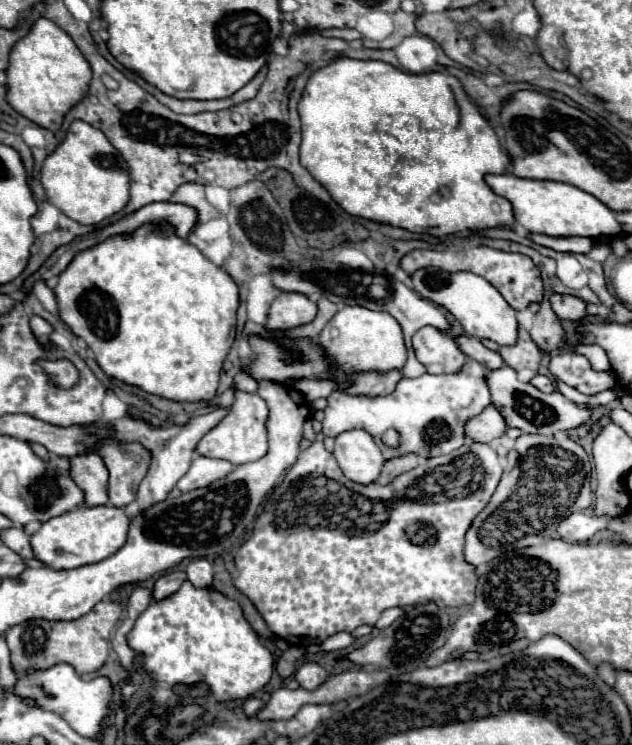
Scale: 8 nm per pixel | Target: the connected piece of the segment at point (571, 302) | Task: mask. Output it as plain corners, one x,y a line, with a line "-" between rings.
557,293
551,295
551,307
559,315
559,319
567,319
567,321
581,321
585,319
587,313
585,311
587,303
571,295
557,295

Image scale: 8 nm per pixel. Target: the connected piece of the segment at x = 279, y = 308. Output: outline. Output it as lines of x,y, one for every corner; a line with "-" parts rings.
279,293
271,303
267,329
269,331
287,331
311,323
317,315
317,305
301,293

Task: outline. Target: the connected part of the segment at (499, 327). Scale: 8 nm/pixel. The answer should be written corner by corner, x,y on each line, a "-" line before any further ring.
419,269
411,275
411,289
421,297
433,301
435,305
443,305
451,311
457,321
463,325
465,333
479,339
491,339
499,345
515,345
517,343
517,311
505,301
505,297
483,277
467,271
447,273
441,269

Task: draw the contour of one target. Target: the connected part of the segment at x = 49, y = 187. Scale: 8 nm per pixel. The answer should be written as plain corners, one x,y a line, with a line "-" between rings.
73,121
67,137
45,159
41,183
49,203
81,225
99,225
129,203
129,165
103,131
85,121

